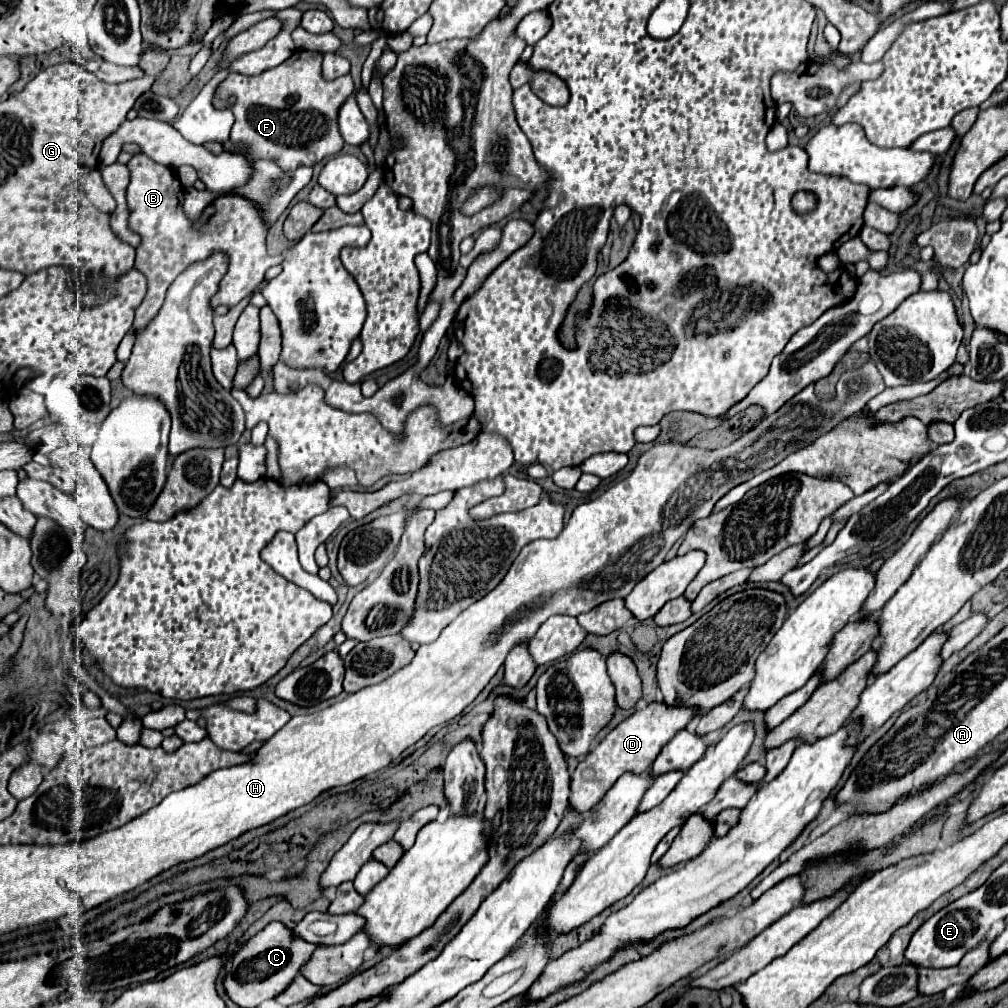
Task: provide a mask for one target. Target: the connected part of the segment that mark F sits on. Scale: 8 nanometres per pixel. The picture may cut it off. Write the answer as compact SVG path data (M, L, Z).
M295 50L283 64L257 76L229 72L217 86L215 98L235 98L231 104L235 124L229 140L233 144L243 144L253 158L273 160L279 168L289 172L299 166L313 166L327 156L335 156L343 148L343 138L337 128L337 110L351 92L351 76L331 82L323 80L321 53Z

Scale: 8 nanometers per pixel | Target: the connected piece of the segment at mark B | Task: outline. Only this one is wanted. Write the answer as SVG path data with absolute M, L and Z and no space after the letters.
M137 154L133 160L129 160L127 168L131 172L131 182L127 186L129 230L141 236L135 266L141 268L141 272L147 278L147 294L143 304L135 312L133 328L143 330L143 326L147 326L147 322L151 322L157 316L159 308L163 306L169 284L189 264L197 260L205 260L211 252L223 250L231 258L227 274L219 284L219 292L211 300L213 308L219 304L227 308L237 306L263 282L263 274L269 266L282 263L283 255L270 256L265 250L265 236L269 232L269 226L257 202L247 200L241 194L219 196L217 200L213 200L213 204L209 204L203 210L199 220L189 222L181 210L183 204L181 182L177 174L171 172L171 168L153 162L145 154Z

